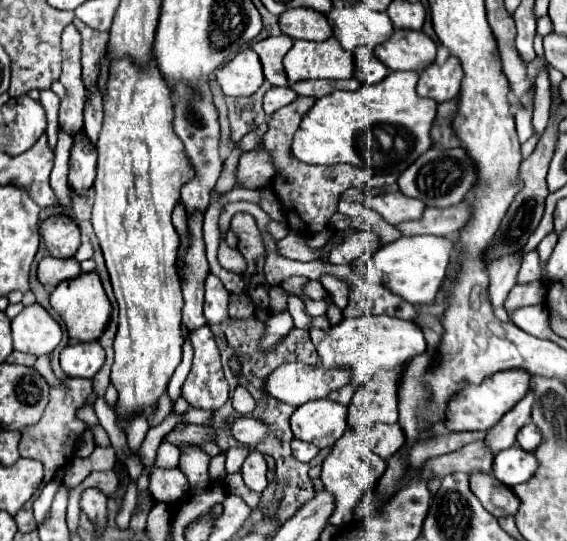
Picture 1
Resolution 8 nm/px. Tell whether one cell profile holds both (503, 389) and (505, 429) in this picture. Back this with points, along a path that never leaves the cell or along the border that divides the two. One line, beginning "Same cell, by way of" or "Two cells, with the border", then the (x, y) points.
Two cells, with the border (485, 431), (495, 426), (502, 419), (502, 416), (512, 410), (532, 387)

